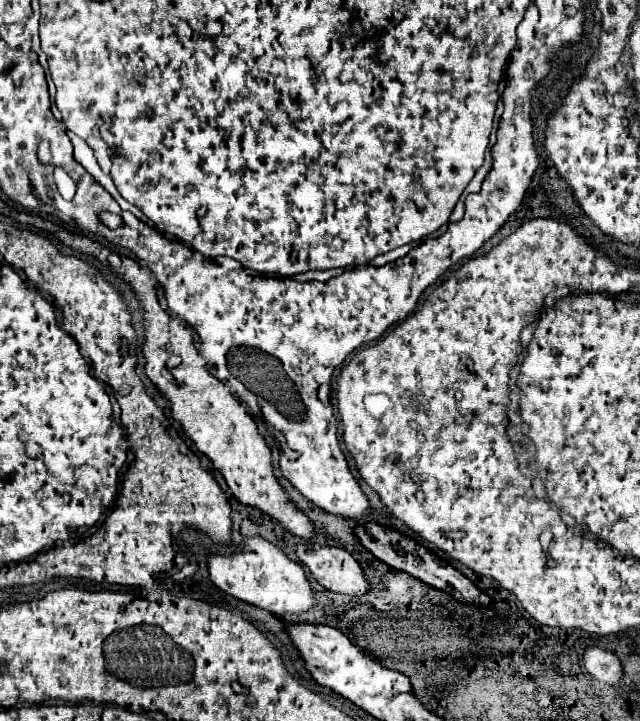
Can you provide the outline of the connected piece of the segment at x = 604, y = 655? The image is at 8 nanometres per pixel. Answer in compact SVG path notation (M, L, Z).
M587 647L585 651L585 669L599 681L619 687L619 681L623 677L623 667L619 659L601 647Z

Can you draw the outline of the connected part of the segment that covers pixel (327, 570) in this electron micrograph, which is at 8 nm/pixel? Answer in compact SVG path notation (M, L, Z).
M301 543L297 557L327 591L341 595L365 595L369 591L363 569L345 549Z

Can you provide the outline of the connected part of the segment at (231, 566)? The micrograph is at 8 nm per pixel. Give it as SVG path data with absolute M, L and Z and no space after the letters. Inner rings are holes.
M247 537L239 553L209 555L209 577L227 595L233 595L239 601L245 601L275 615L299 615L309 611L317 603L303 567L287 559L279 547L261 537Z

